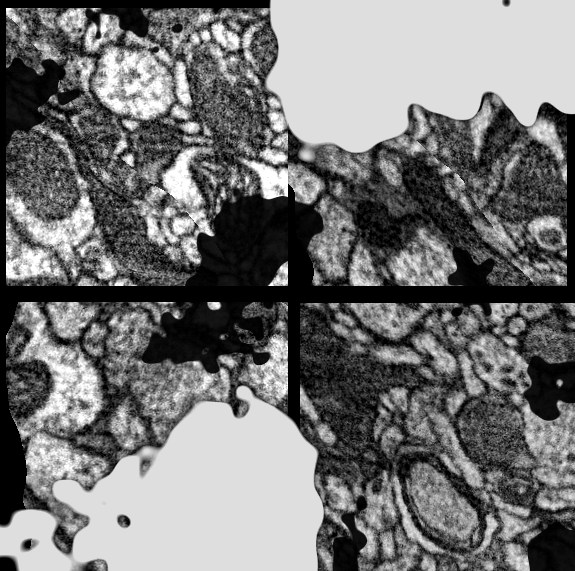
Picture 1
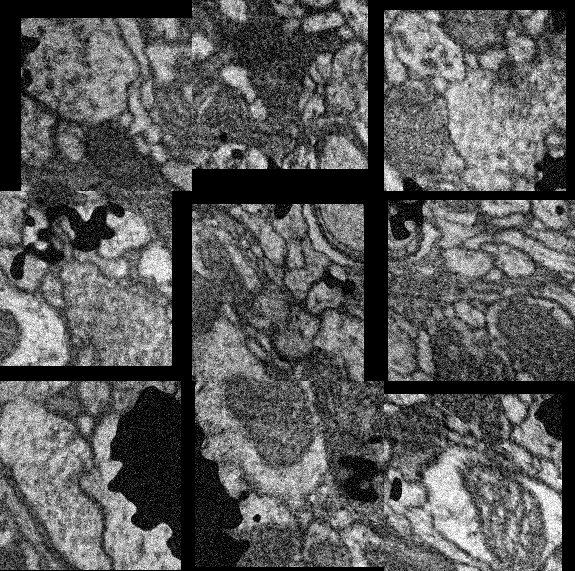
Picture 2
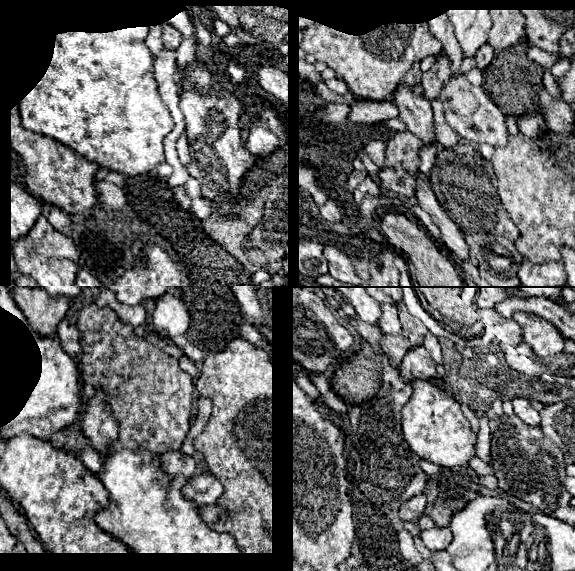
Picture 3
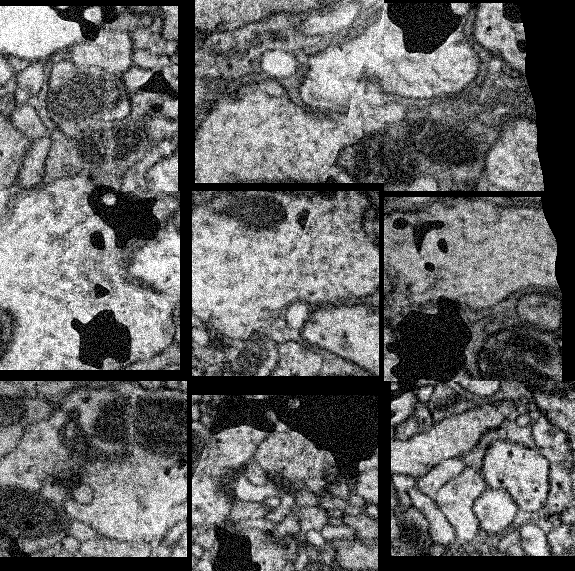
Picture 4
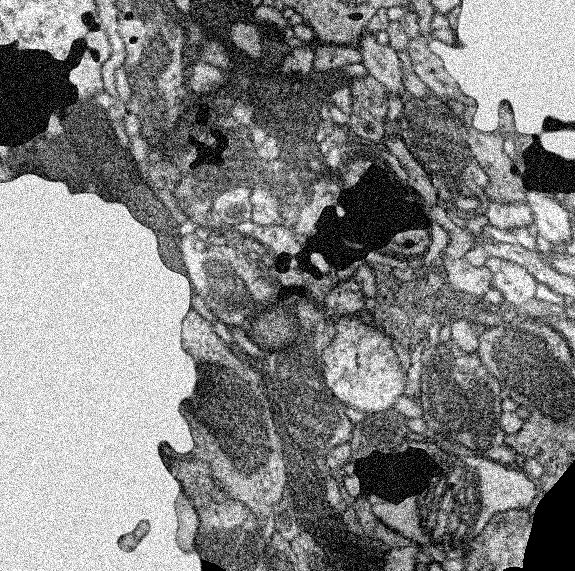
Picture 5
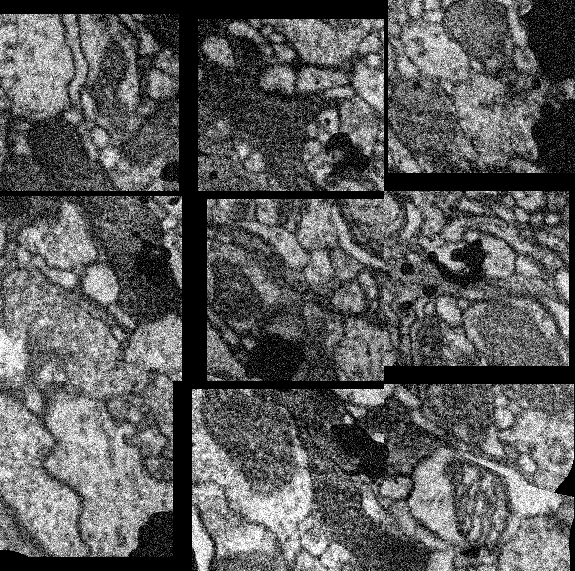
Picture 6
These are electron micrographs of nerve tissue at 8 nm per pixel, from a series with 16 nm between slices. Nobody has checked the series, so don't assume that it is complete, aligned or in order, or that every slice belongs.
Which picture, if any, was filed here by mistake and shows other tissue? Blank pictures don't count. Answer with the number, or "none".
4

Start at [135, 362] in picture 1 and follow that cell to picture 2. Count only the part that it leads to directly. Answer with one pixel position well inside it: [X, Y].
[138, 348]

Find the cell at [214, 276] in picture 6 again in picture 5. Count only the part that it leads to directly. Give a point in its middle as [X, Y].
[234, 291]

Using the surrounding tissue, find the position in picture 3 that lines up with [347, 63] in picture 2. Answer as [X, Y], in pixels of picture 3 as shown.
[401, 154]

